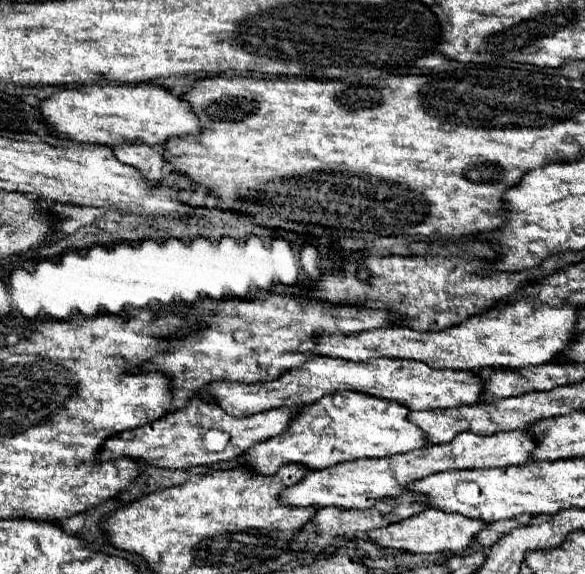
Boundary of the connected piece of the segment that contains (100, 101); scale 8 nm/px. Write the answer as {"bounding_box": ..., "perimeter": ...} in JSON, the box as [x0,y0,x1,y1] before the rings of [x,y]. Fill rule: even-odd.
{"bounding_box":[39,83,199,145],"perimeter":[[[149,83],[139,85],[81,85],[61,89],[39,103],[45,121],[53,125],[53,133],[69,137],[69,141],[101,143],[101,145],[123,145],[123,143],[145,143],[163,145],[171,137],[185,133],[199,133],[199,119],[181,97],[169,93],[163,87]]]}

